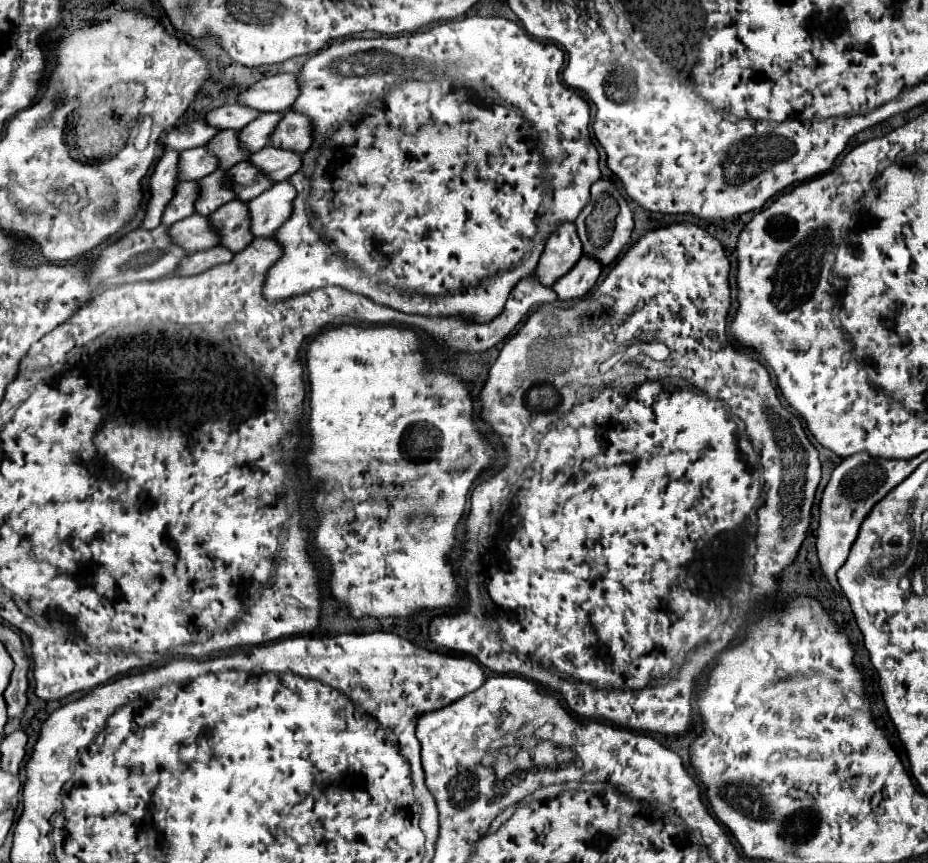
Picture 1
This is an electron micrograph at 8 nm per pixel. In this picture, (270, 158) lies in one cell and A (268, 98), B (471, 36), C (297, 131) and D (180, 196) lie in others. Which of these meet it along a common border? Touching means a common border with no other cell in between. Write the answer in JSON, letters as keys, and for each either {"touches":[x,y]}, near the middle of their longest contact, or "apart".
{"A":"apart","B":{"touches":[300,167]},"C":{"touches":[285,148]},"D":"apart"}

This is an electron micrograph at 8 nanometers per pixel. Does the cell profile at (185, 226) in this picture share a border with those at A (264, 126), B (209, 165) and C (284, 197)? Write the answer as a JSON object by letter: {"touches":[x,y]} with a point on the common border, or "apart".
{"A":"apart","B":"apart","C":"apart"}

